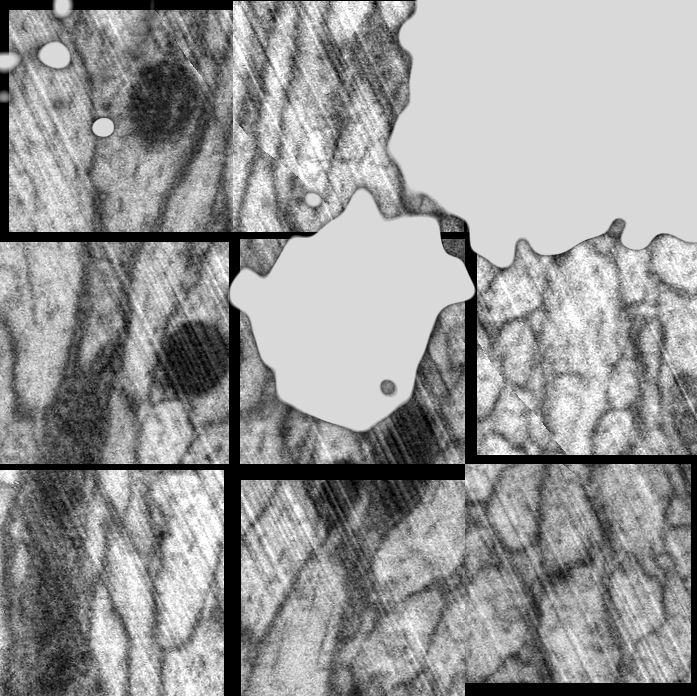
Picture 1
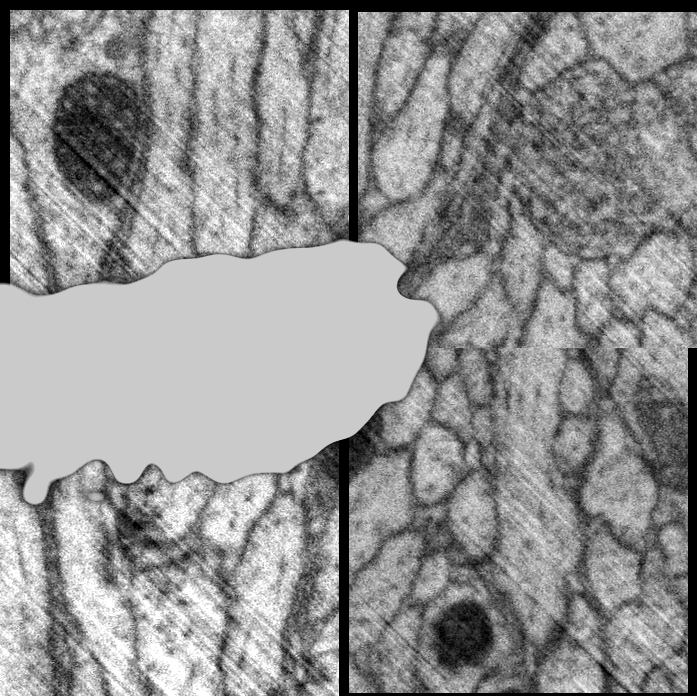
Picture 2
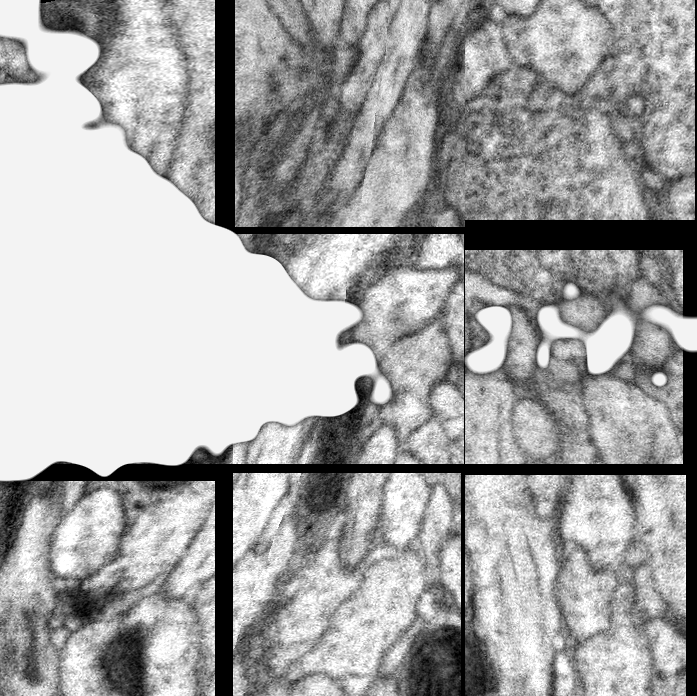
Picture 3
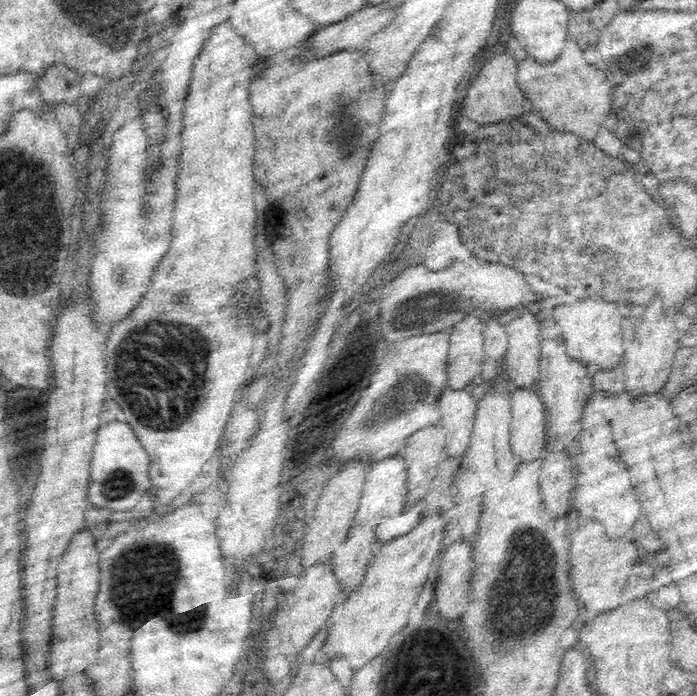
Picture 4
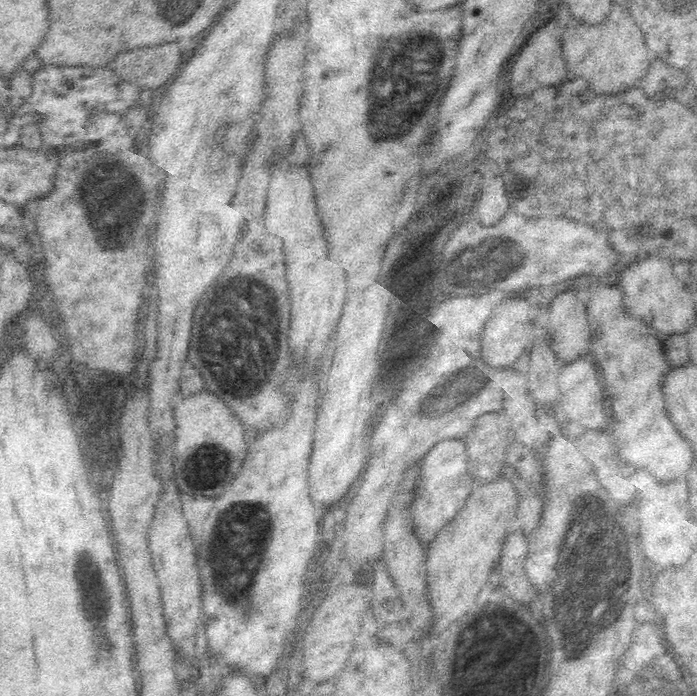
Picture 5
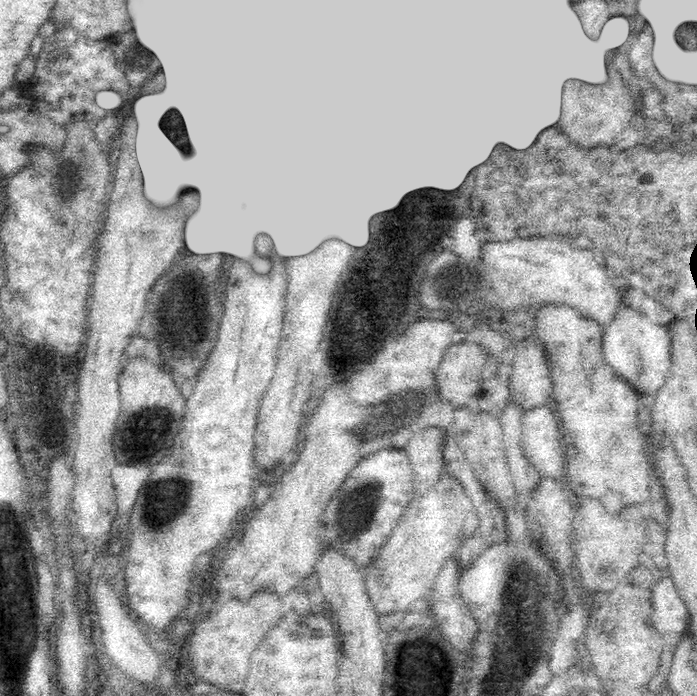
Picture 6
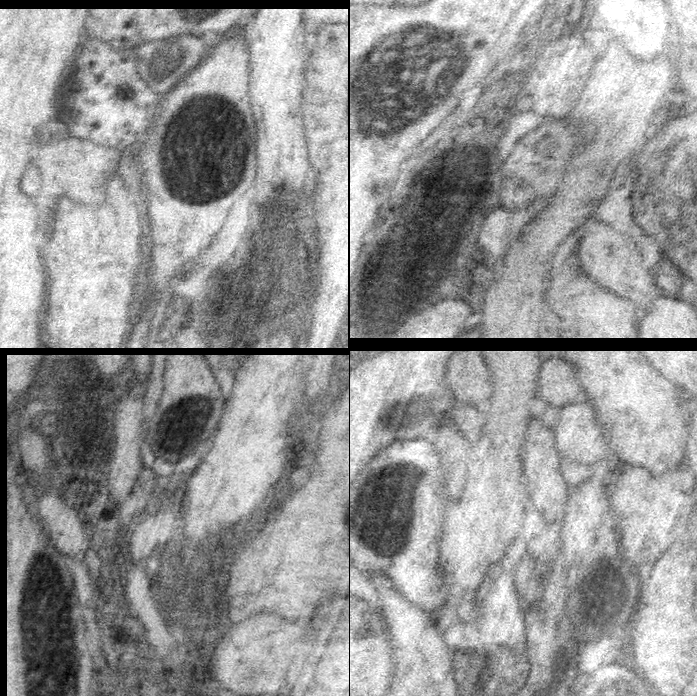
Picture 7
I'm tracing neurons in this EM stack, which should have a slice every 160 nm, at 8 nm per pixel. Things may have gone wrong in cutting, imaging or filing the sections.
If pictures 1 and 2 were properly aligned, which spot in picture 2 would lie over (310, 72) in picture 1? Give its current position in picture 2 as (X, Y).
(270, 98)

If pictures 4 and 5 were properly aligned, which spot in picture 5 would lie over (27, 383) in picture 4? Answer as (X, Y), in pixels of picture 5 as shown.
(101, 358)

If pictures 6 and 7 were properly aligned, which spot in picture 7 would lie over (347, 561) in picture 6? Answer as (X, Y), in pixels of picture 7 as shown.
(386, 556)

